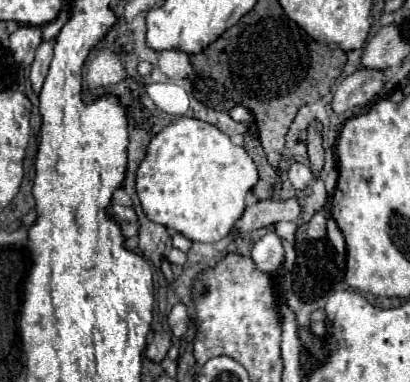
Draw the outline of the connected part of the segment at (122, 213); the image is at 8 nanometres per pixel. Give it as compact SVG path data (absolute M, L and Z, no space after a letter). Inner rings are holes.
M108 205L106 215L112 217L118 225L124 237L136 235L138 233L138 217L132 207L122 207L122 205Z

